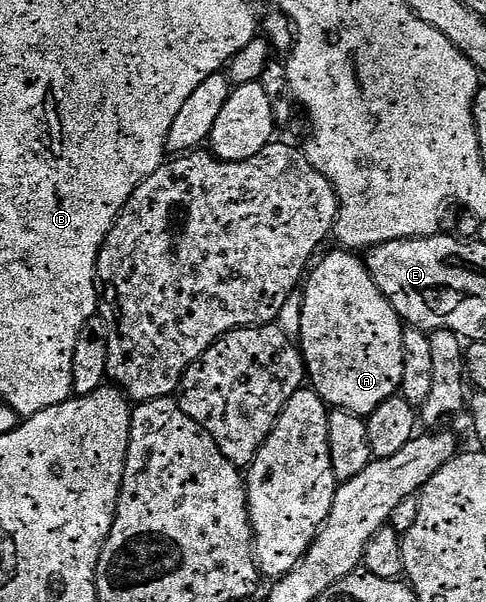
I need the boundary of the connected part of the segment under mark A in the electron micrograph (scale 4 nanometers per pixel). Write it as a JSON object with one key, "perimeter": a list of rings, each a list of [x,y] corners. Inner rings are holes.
{"perimeter":[[[338,251],[329,253],[323,261],[320,259],[306,277],[301,290],[303,309],[301,334],[297,337],[297,343],[303,354],[306,379],[315,393],[332,409],[352,412],[366,418],[373,414],[373,410],[377,410],[377,406],[381,406],[381,402],[399,392],[405,325],[385,294],[381,294],[377,282],[373,282],[366,263],[360,257],[358,260],[354,251]]]}

